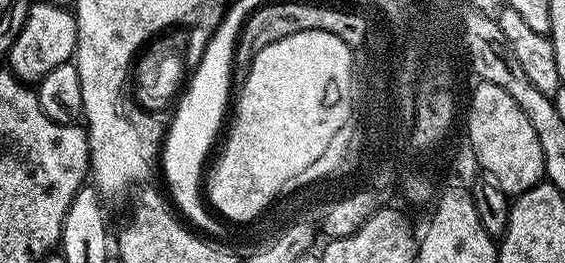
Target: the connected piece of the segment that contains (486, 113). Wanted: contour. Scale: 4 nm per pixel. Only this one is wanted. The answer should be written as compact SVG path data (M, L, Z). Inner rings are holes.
M484 81L478 85L471 94L471 107L467 110L466 141L476 153L480 171L489 176L490 181L496 182L508 196L524 194L545 178L541 140L521 104L517 104L505 88Z

